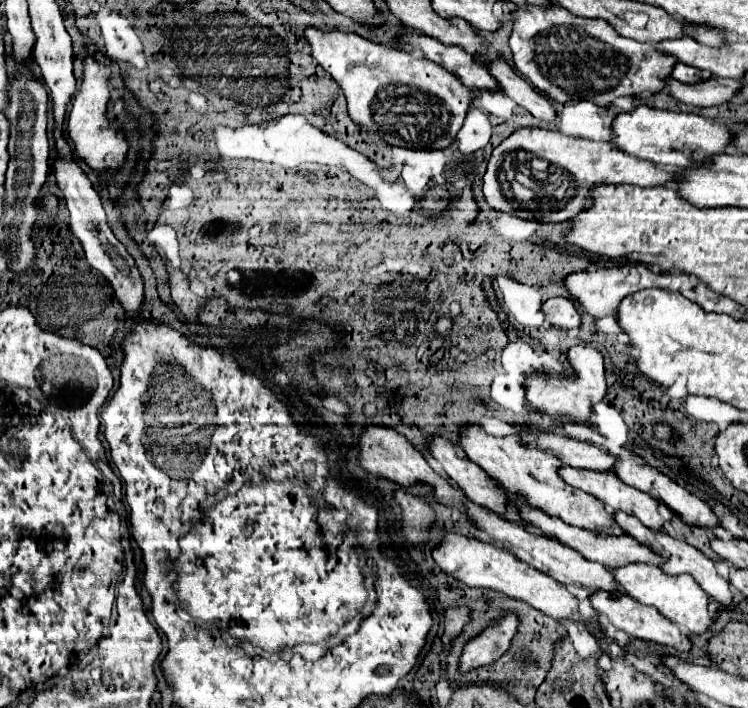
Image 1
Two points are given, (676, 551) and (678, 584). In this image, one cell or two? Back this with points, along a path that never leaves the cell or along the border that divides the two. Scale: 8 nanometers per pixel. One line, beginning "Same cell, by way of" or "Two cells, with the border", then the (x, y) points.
Two cells, with the border (661, 567), (662, 571), (665, 571), (668, 575), (692, 575), (696, 583), (699, 583), (700, 587), (708, 593), (711, 600)

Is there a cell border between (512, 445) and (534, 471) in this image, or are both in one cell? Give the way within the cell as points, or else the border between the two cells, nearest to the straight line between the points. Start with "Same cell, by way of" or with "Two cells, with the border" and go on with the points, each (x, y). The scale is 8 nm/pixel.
Same cell, by way of (525, 459)

